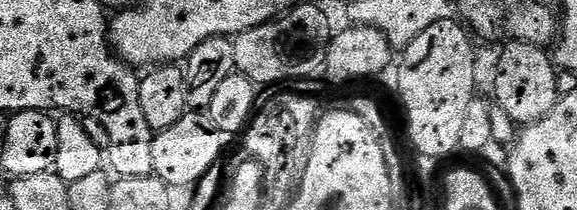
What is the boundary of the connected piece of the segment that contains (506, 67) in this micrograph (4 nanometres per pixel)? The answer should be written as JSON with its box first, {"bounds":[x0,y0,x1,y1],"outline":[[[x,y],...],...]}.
{"bounds":[493,40,559,127],"outline":[[[516,40],[508,44],[497,58],[497,75],[493,78],[493,94],[497,98],[494,99],[513,122],[526,127],[541,122],[557,106],[559,70],[548,49]]]}

